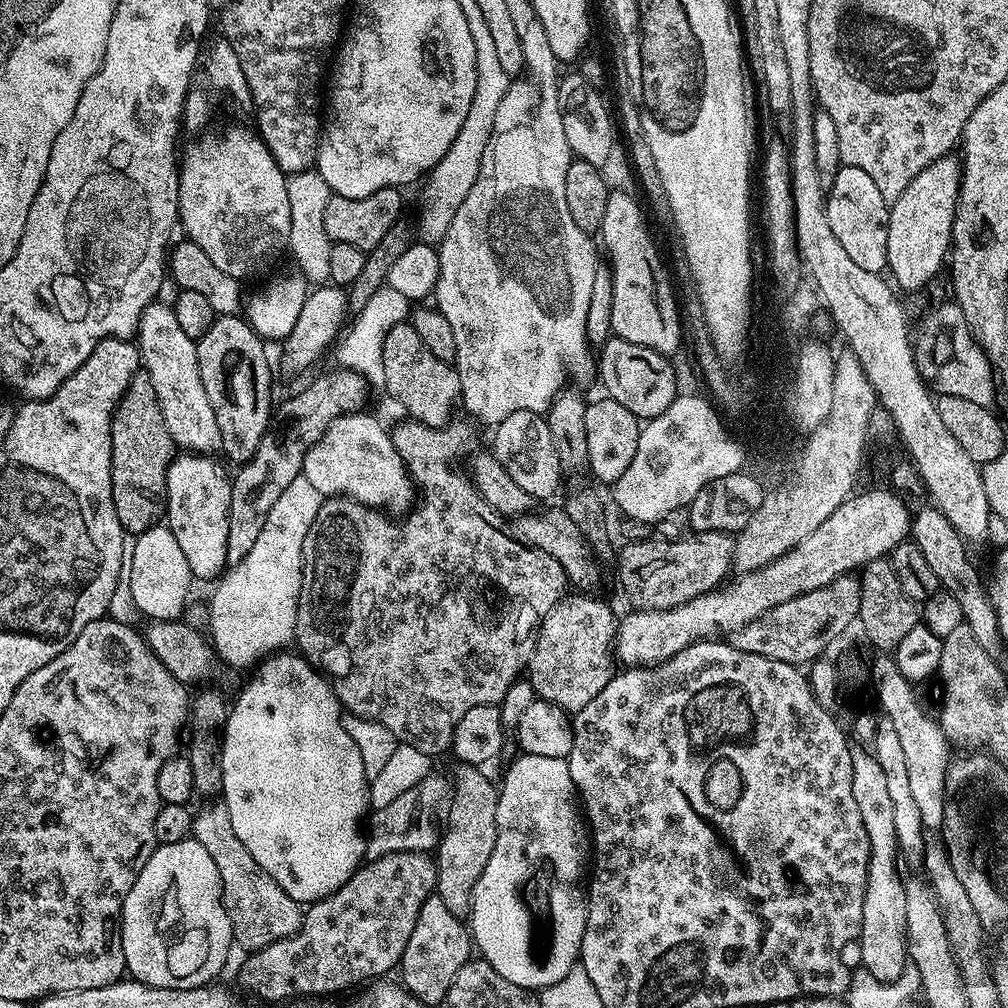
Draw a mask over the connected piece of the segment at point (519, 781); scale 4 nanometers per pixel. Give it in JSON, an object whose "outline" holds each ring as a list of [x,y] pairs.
{"outline":[[[520,754],[507,765],[508,773],[504,776],[504,785],[499,785],[498,791],[500,797],[498,798],[498,814],[496,815],[496,841],[494,842],[494,854],[490,854],[490,862],[486,862],[486,870],[482,870],[482,878],[478,878],[478,882],[472,891],[472,911],[470,913],[470,935],[474,941],[474,948],[477,953],[487,962],[490,966],[494,966],[494,970],[498,970],[498,974],[502,974],[502,978],[506,978],[506,982],[514,982],[514,986],[522,986],[529,990],[543,990],[554,986],[554,982],[558,982],[562,978],[566,978],[566,974],[571,968],[577,967],[580,958],[580,947],[582,946],[582,934],[586,930],[586,918],[588,917],[588,901],[585,893],[582,891],[582,884],[580,888],[580,879],[584,876],[584,859],[589,859],[590,856],[590,832],[586,827],[586,820],[583,815],[578,811],[577,804],[577,790],[574,782],[570,778],[570,766],[565,758],[542,758],[542,754],[530,754],[525,756]]]}

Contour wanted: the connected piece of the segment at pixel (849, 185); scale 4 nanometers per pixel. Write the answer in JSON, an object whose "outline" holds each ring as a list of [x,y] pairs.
{"outline":[[[841,166],[834,182],[826,189],[824,209],[826,218],[830,218],[830,230],[834,230],[838,242],[846,249],[850,259],[867,272],[883,273],[888,267],[886,238],[889,207],[889,201],[882,198],[870,174],[858,170],[858,166]]]}

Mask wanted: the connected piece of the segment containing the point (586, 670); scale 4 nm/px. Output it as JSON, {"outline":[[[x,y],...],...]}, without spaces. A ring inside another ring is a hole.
{"outline":[[[565,594],[559,602],[546,614],[540,622],[540,627],[535,633],[536,645],[532,657],[528,660],[526,669],[527,679],[531,681],[537,697],[557,704],[569,714],[575,714],[610,682],[614,675],[614,645],[616,643],[616,629],[618,616],[612,613],[612,608],[604,600],[595,600],[592,594]]]}

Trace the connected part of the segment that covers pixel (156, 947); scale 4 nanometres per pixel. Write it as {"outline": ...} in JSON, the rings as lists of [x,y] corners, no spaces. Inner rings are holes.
{"outline":[[[197,840],[161,844],[150,854],[150,862],[142,866],[142,874],[130,886],[124,908],[120,911],[120,937],[127,975],[155,988],[186,990],[211,985],[224,968],[228,951],[234,948],[230,918],[224,909],[224,895],[214,858]]]}

